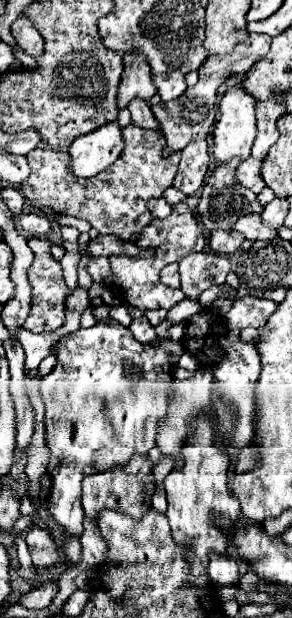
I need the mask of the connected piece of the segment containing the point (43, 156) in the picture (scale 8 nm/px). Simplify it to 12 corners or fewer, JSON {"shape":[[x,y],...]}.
{"shape":[[121,128],[101,174],[71,174],[68,152],[33,148],[23,196],[131,240],[149,198],[173,184],[179,152],[159,130]]}

